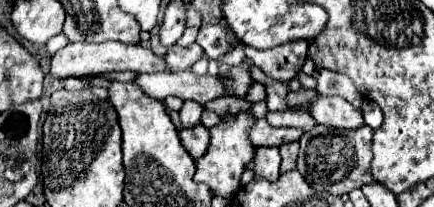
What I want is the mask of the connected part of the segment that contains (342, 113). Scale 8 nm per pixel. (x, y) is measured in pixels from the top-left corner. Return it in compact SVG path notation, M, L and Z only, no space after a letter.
M318 96L318 100L308 106L308 114L318 124L332 126L332 128L354 130L356 126L364 124L362 112L340 96Z

